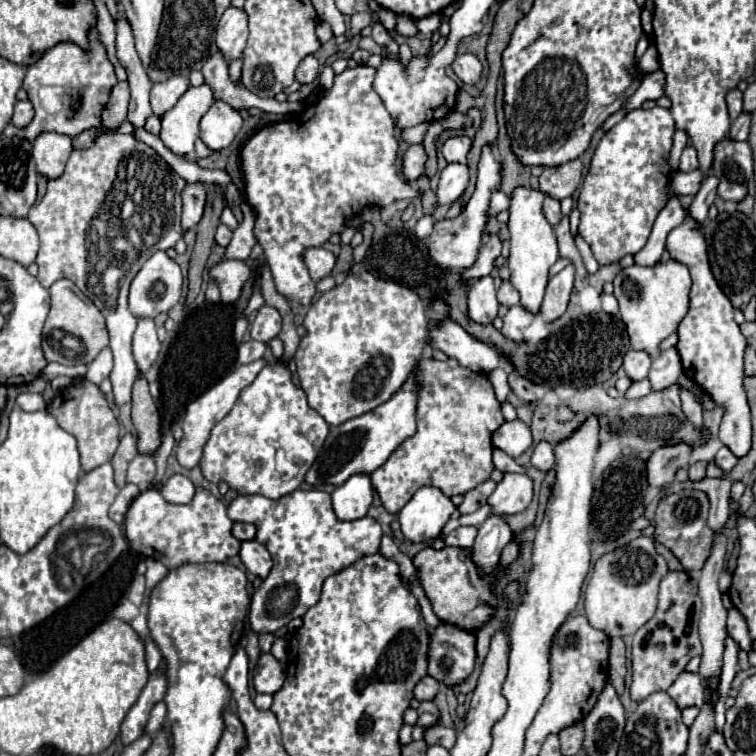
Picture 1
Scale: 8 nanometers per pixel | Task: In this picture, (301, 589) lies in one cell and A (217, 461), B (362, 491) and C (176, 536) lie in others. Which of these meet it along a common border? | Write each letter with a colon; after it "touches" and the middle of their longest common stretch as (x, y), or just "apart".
A: touches (268, 497)
B: touches (338, 517)
C: touches (228, 515)

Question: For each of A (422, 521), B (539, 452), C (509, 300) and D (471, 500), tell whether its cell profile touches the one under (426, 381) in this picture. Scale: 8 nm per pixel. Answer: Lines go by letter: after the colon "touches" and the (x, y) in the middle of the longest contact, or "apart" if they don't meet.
A: touches (418, 489)
B: apart
C: apart
D: touches (476, 485)

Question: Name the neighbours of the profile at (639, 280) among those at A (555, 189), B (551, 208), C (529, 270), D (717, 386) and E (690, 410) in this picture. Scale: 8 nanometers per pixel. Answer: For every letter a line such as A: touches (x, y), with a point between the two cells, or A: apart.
A: apart
B: apart
C: apart
D: touches (689, 289)
E: apart

